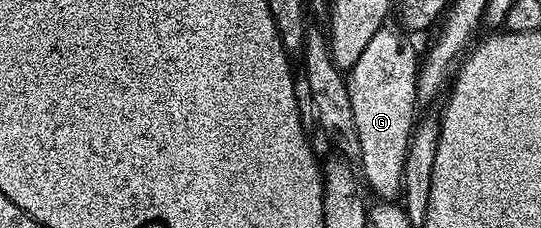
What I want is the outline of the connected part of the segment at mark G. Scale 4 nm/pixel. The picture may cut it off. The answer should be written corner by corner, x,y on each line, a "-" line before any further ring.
391,26
380,28
378,34
374,34
374,38
370,38
366,50
362,50
358,62
354,62
354,66
346,76
356,127
360,174
367,189
369,186
377,199
387,201
395,201
403,191
405,156
408,153
412,129
418,120
418,115
416,116
418,56
416,60
416,48
407,40
409,37
399,27
396,28
391,28

